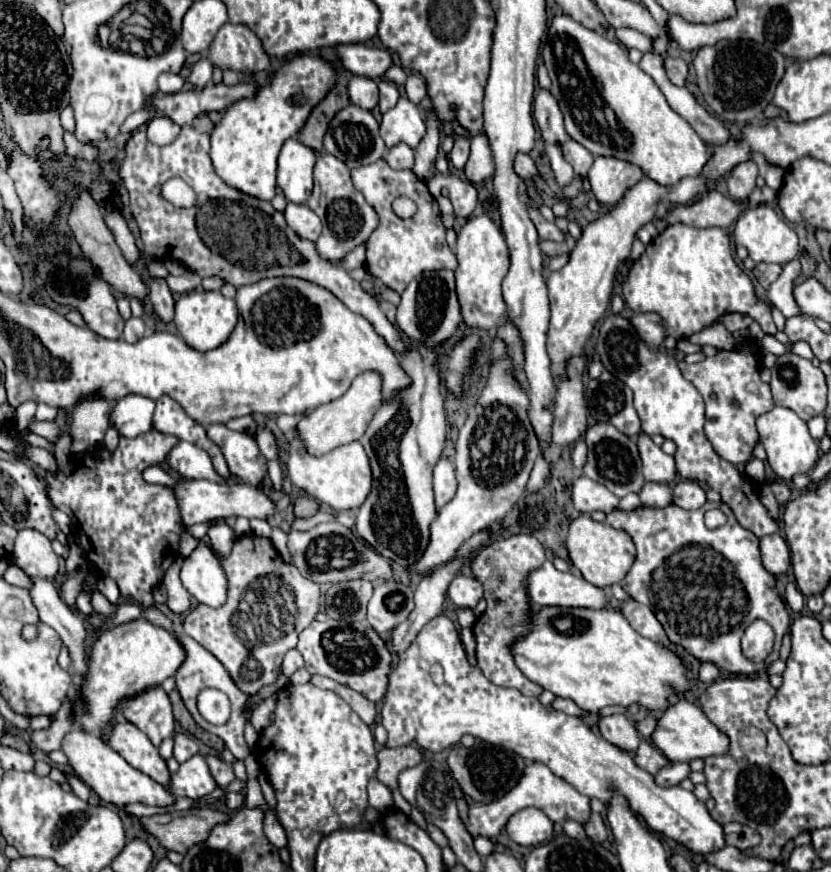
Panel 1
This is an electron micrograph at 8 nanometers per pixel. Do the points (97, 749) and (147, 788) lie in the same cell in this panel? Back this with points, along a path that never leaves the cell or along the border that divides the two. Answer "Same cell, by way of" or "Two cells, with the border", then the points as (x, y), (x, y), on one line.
Same cell, by way of (143, 784)

